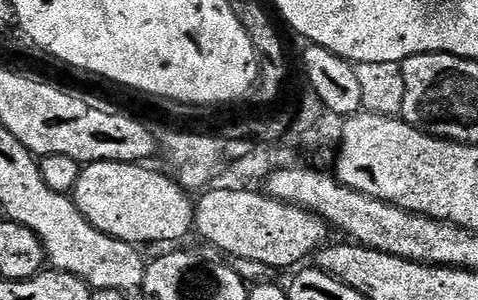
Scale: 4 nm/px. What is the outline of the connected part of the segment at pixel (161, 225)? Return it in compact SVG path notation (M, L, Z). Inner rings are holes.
M92 161L86 164L83 164L81 168L78 170L78 178L74 183L74 187L72 190L72 200L74 202L74 206L76 206L79 211L84 215L84 219L88 219L88 223L92 223L92 227L96 227L101 233L104 235L108 235L109 237L114 237L118 241L127 241L129 245L133 245L135 247L143 247L142 245L150 245L153 241L174 241L170 243L178 243L181 237L186 237L189 233L192 233L194 229L194 206L195 204L192 202L192 197L187 190L180 188L180 186L174 182L174 178L167 175L165 172L157 173L154 169L146 169L145 164L135 163L132 161Z

